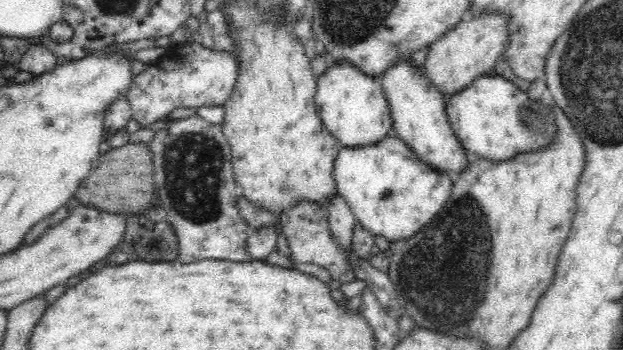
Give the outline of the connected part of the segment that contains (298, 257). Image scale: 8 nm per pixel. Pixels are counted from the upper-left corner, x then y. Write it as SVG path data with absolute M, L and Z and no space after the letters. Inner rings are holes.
M301 199L292 207L283 209L280 214L281 234L287 241L289 257L295 264L314 264L325 268L333 280L341 284L347 284L356 280L353 267L349 262L351 251L341 249L339 241L331 236L329 217L324 205L315 201L303 201Z

